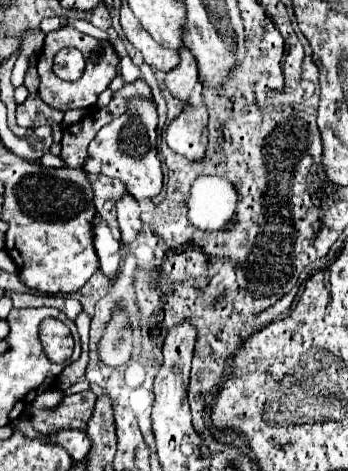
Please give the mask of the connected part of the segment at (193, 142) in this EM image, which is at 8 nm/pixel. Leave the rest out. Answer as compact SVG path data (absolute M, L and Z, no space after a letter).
M185 106L183 112L167 126L165 140L173 152L187 156L191 162L199 162L207 154L209 144L205 106Z

